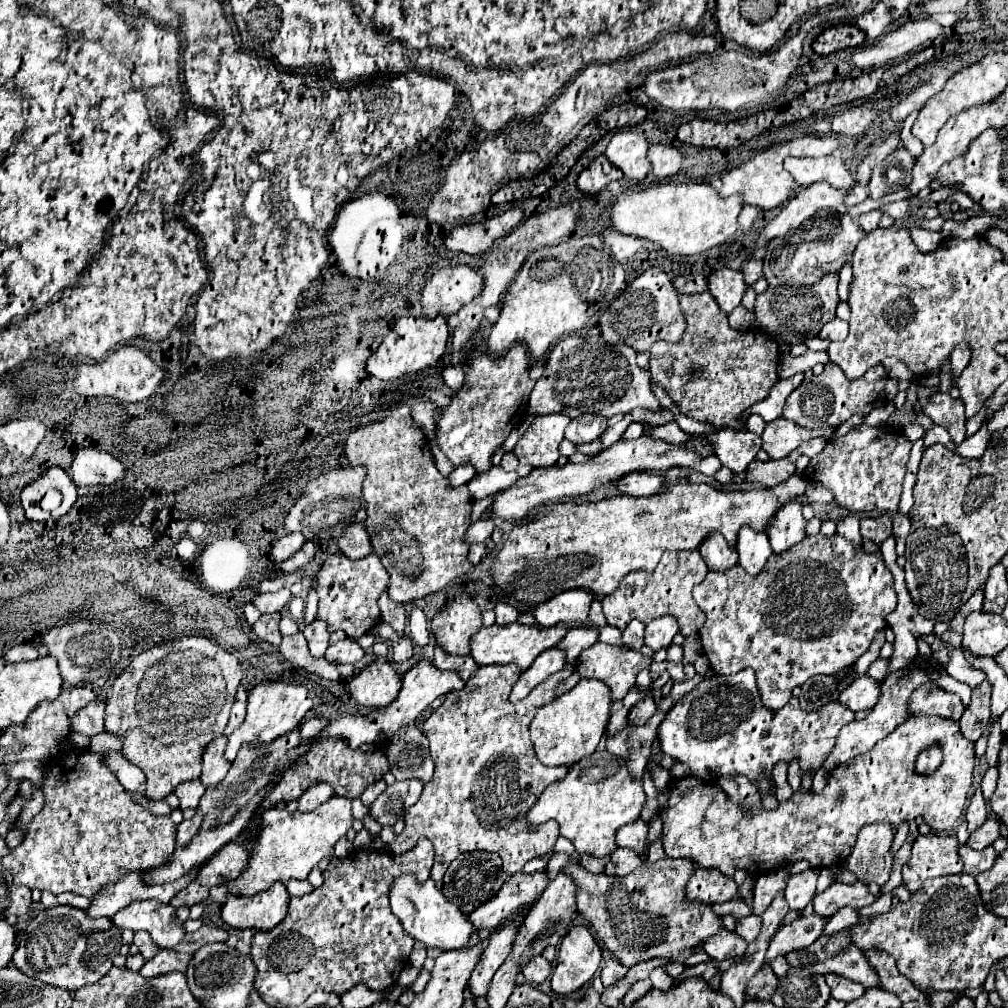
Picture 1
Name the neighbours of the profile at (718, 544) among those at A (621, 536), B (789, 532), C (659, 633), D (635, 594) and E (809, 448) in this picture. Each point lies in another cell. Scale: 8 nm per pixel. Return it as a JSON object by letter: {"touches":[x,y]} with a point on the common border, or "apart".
{"A":{"touches":[723,538]},"B":"apart","C":"apart","D":{"touches":[703,559]},"E":"apart"}

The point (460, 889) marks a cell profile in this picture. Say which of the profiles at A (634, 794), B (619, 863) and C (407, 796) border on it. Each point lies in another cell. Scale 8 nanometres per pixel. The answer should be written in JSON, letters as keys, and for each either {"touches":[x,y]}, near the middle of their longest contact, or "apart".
{"A":"apart","B":"apart","C":"apart"}

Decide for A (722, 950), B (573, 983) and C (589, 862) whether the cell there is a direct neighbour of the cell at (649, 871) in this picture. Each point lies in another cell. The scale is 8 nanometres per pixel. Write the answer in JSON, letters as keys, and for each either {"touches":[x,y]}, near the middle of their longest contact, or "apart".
{"A":{"touches":[710,936]},"B":{"touches":[593,932]},"C":{"touches":[586,870]}}

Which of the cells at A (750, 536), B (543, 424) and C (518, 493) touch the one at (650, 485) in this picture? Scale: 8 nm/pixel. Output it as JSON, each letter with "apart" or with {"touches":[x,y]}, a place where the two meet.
{"A":"apart","B":"apart","C":{"touches":[639,470]}}

